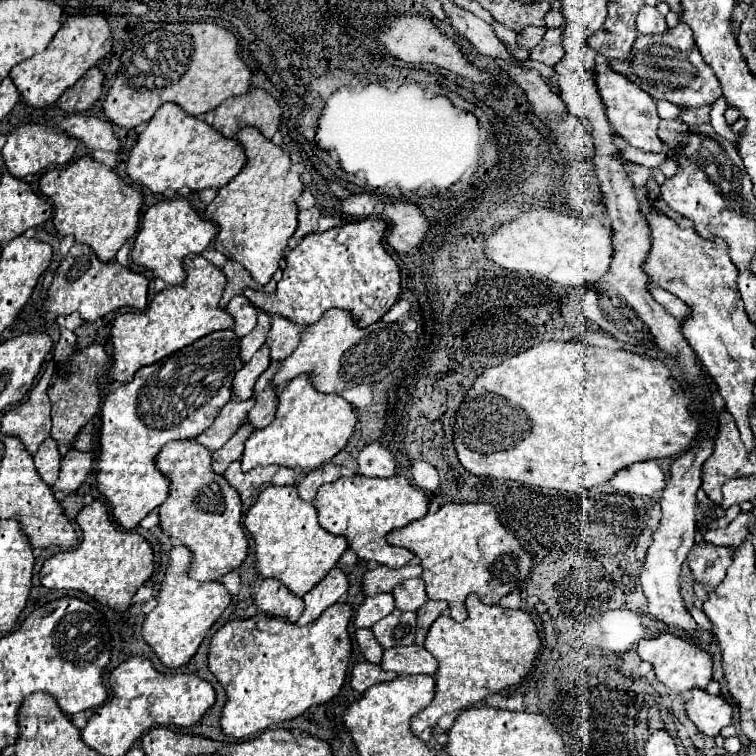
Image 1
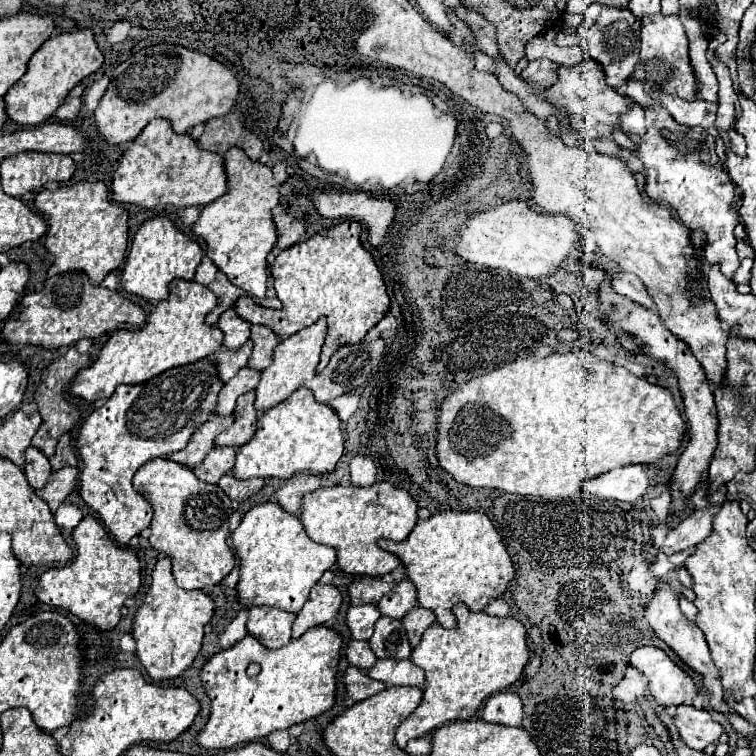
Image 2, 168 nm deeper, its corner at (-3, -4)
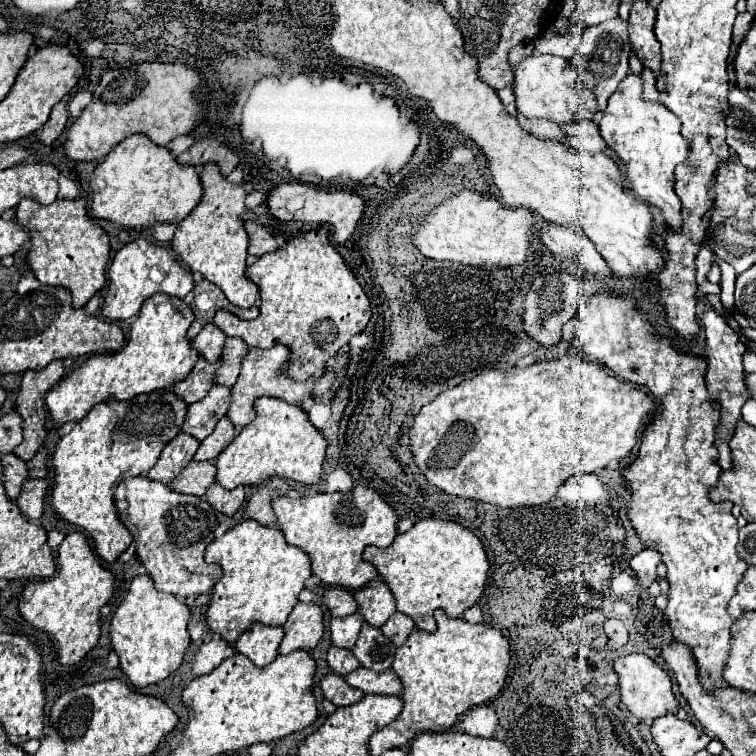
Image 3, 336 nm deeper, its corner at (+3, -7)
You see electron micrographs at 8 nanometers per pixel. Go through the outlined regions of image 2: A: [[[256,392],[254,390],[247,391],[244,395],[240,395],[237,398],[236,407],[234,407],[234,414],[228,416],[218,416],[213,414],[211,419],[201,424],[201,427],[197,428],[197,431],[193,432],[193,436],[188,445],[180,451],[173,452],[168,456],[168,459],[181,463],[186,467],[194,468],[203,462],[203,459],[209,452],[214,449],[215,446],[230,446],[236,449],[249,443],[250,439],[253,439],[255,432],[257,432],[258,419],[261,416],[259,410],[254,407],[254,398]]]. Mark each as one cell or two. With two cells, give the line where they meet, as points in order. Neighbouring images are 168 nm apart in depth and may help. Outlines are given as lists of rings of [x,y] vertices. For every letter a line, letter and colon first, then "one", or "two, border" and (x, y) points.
A: two, border (234, 414), (232, 423), (215, 437), (213, 442), (215, 445)

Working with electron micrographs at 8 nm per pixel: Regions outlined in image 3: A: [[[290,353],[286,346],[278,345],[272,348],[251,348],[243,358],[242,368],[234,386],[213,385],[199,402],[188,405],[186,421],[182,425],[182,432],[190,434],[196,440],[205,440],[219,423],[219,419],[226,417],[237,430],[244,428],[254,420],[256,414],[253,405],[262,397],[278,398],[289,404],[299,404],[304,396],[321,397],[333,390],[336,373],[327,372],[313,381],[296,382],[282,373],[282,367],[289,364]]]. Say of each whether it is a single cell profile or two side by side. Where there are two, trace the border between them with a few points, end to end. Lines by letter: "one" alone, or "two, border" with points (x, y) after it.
A: two, border (231, 387), (230, 402), (225, 412), (226, 416)

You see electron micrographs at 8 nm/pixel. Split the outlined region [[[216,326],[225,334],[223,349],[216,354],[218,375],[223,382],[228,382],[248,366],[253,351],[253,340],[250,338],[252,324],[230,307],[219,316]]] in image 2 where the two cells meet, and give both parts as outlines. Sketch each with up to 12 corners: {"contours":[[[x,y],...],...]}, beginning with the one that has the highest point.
{"contours":[[[234,307],[219,316],[223,348],[236,350],[250,339],[252,324]],[[250,338],[236,350],[216,354],[218,375],[228,382],[248,366],[253,351]]]}

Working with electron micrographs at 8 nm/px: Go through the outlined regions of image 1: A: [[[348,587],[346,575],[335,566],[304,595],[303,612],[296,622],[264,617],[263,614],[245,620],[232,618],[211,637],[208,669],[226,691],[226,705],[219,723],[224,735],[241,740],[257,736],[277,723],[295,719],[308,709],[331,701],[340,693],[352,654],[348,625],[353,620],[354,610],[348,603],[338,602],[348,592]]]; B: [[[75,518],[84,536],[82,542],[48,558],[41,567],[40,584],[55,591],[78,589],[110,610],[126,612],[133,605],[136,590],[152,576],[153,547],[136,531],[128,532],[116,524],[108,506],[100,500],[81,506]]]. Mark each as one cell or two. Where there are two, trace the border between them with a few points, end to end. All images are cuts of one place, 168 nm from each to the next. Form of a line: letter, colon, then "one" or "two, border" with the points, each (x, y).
A: two, border (338, 603), (335, 602), (328, 606), (306, 624), (299, 625), (294, 622)
B: one

